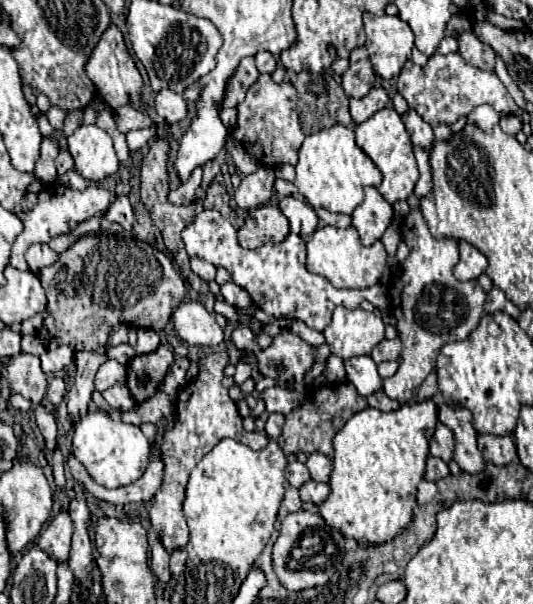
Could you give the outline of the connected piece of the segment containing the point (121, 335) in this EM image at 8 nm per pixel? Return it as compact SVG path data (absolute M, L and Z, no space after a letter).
M123 324L118 331L111 333L108 344L115 347L122 343L128 343L128 330L128 325Z

